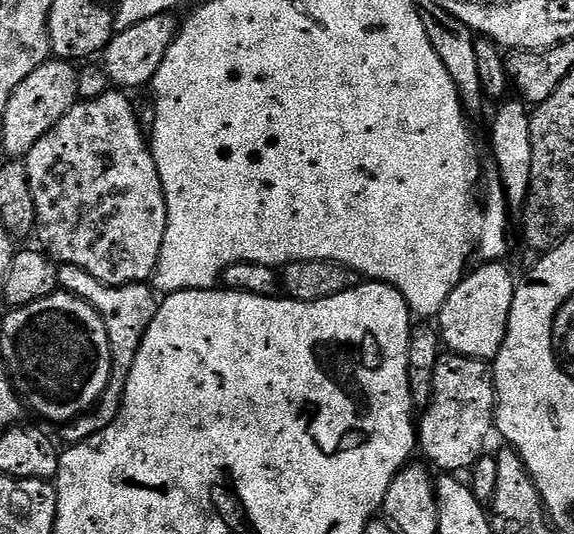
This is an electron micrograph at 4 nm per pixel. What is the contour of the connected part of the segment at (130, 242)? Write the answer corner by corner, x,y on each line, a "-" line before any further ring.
110,90
92,100
80,99
25,157
25,171
35,202
37,237
60,265
81,267
113,287
147,284
161,258
167,229
167,198
152,145
143,137
135,104
123,90

